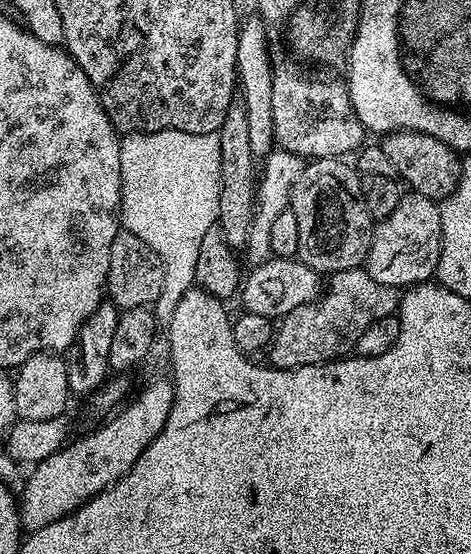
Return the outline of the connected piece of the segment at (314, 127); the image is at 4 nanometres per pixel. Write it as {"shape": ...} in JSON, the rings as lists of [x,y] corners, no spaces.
{"shape":[[[277,58],[272,68],[274,140],[279,150],[299,155],[304,161],[338,159],[348,157],[351,151],[359,152],[365,146],[366,132],[352,111],[347,86],[336,79],[308,79],[300,68],[303,66],[288,59]]]}

